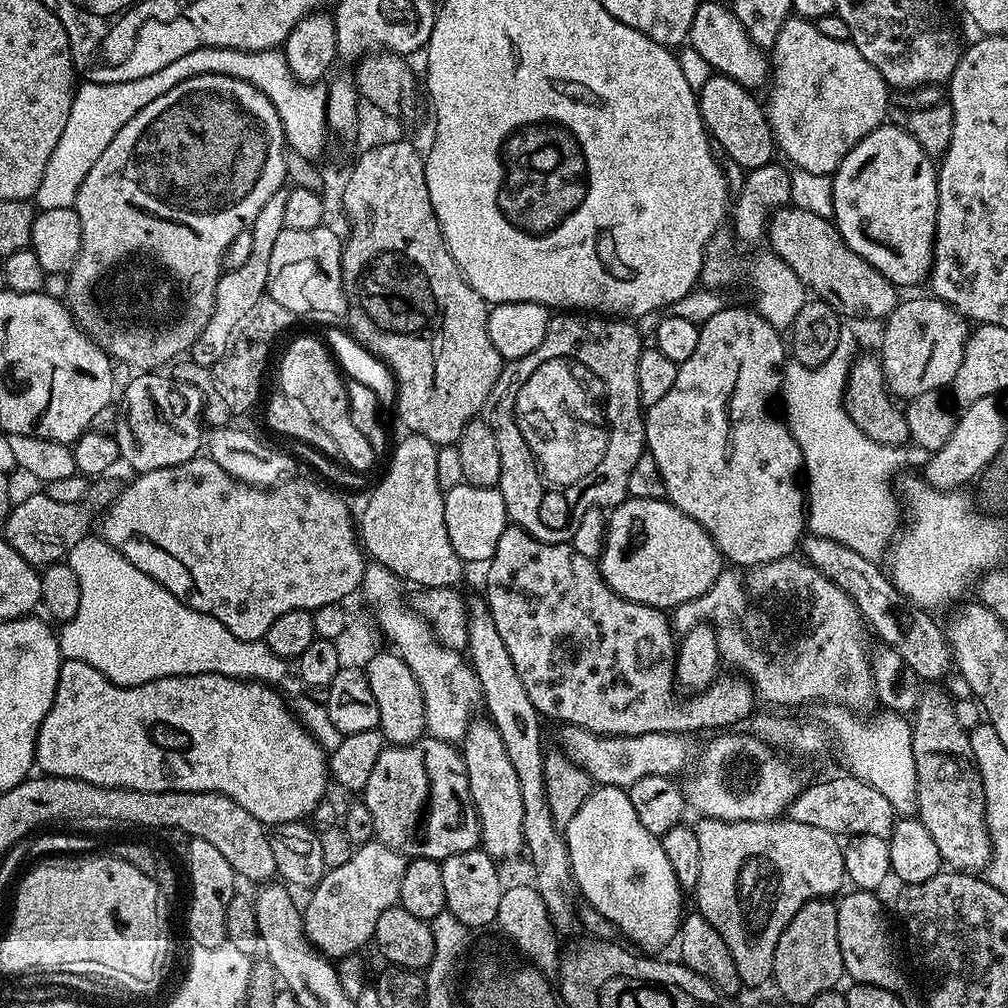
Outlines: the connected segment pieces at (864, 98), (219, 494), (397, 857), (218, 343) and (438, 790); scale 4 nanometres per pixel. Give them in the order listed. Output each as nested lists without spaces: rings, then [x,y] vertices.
[[[790,18],[770,50],[770,64],[766,111],[776,147],[782,156],[784,152],[783,159],[789,165],[831,177],[842,158],[866,134],[885,123],[890,99],[888,83],[858,54],[851,40],[826,38],[815,22]]]
[[[197,455],[194,460],[187,460],[178,466],[166,466],[162,470],[150,470],[139,473],[133,484],[128,484],[120,492],[120,497],[108,508],[104,516],[104,532],[102,539],[114,550],[118,550],[142,574],[154,578],[163,588],[175,594],[183,604],[189,604],[194,610],[204,612],[213,616],[234,638],[243,640],[263,640],[264,635],[270,630],[270,622],[274,618],[282,618],[282,614],[290,614],[290,610],[311,610],[318,606],[327,604],[338,604],[347,601],[347,596],[359,589],[360,583],[364,580],[364,569],[366,567],[366,552],[362,547],[361,537],[358,535],[357,525],[354,523],[354,514],[348,509],[348,504],[340,496],[331,492],[333,489],[328,486],[319,488],[316,484],[307,484],[304,480],[289,479],[287,482],[275,488],[251,488],[240,480],[234,479],[230,474],[218,466],[207,455]]]
[[[373,838],[359,845],[343,866],[327,869],[322,879],[309,893],[310,900],[303,907],[304,932],[308,940],[325,956],[337,960],[343,956],[353,955],[376,933],[378,919],[383,911],[397,905],[400,899],[402,879],[405,873],[407,857],[399,849],[388,847]]]
[[[284,190],[270,194],[266,206],[262,206],[262,211],[259,212],[258,218],[254,218],[250,229],[254,238],[254,247],[250,250],[250,258],[246,258],[246,263],[241,268],[227,269],[221,275],[214,298],[214,314],[210,318],[210,322],[206,322],[206,330],[202,330],[202,334],[194,342],[190,353],[190,358],[194,362],[209,366],[218,363],[226,354],[229,344],[232,343],[232,338],[236,335],[236,328],[242,322],[242,318],[246,318],[250,309],[267,293],[270,253],[274,250],[274,242],[278,239],[278,234],[282,234],[285,227],[287,197],[287,191]]]
[[[427,734],[421,736],[416,745],[420,747],[420,752],[423,752],[423,762],[428,775],[426,823],[422,828],[423,859],[442,862],[459,852],[480,848],[480,819],[470,798],[470,782],[466,778],[464,758],[457,745]]]

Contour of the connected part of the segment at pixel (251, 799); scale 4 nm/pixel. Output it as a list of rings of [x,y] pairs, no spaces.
[[[64,660],[60,666],[60,677],[58,678],[58,686],[56,687],[56,693],[54,694],[54,702],[50,706],[50,710],[44,716],[42,726],[38,730],[38,738],[36,739],[36,759],[34,761],[35,767],[39,769],[41,773],[50,776],[65,776],[66,778],[84,779],[86,782],[96,783],[98,786],[104,787],[120,787],[129,788],[130,790],[140,791],[200,791],[200,792],[217,792],[220,795],[225,795],[226,798],[233,799],[234,802],[242,806],[243,809],[248,810],[254,818],[261,821],[265,826],[275,826],[278,824],[285,824],[291,820],[304,820],[308,818],[308,815],[315,810],[320,804],[320,799],[324,796],[324,791],[330,787],[330,775],[329,775],[329,757],[326,755],[324,748],[312,737],[311,733],[303,727],[303,725],[296,719],[296,717],[290,711],[289,705],[284,702],[283,698],[279,696],[275,687],[258,684],[255,680],[235,680],[229,676],[223,676],[222,674],[194,674],[193,676],[171,676],[170,678],[158,678],[154,682],[146,682],[145,684],[139,684],[138,686],[130,686],[129,688],[123,688],[118,686],[114,682],[110,682],[110,678],[106,678],[106,674],[102,674],[98,670],[94,670],[94,666],[90,666],[86,662],[78,662],[77,660]]]

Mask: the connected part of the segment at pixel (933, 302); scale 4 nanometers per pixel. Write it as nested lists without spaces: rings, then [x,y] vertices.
[[[935,298],[927,299],[901,299],[882,324],[884,337],[880,340],[878,355],[884,368],[883,383],[896,398],[947,389],[962,366],[969,325],[949,304]]]

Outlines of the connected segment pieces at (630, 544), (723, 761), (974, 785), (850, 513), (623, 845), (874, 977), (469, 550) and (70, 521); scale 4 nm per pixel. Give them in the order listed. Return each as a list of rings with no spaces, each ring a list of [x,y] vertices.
[[[628,498],[623,504],[615,505],[611,512],[612,517],[608,520],[608,533],[604,536],[604,549],[601,550],[600,556],[598,555],[598,563],[604,580],[622,598],[651,608],[674,610],[680,604],[706,594],[706,590],[714,586],[714,582],[724,571],[726,561],[707,530],[698,526],[694,518],[682,514],[682,510],[668,503],[667,499]]]
[[[728,730],[723,734],[716,734],[712,741],[704,748],[704,753],[699,753],[698,763],[695,765],[696,773],[686,783],[686,800],[700,811],[701,817],[713,816],[715,820],[774,820],[783,817],[788,807],[792,805],[799,794],[802,781],[800,776],[783,760],[777,749],[765,740],[759,740],[756,736],[744,730]]]
[[[925,687],[912,714],[911,750],[918,778],[917,817],[937,843],[940,859],[949,869],[980,874],[992,862],[982,774],[970,746],[969,729],[958,722],[953,701],[938,688]]]
[[[841,338],[838,342],[838,346],[834,350],[834,354],[830,354],[830,358],[826,358],[826,362],[822,362],[822,366],[811,368],[810,366],[802,366],[795,362],[785,363],[782,373],[782,401],[784,400],[782,419],[784,423],[787,424],[790,434],[794,438],[794,442],[798,442],[800,453],[804,459],[802,472],[806,477],[807,531],[814,536],[825,536],[831,540],[837,540],[842,546],[850,546],[850,550],[858,550],[858,554],[862,554],[862,558],[880,562],[885,559],[886,553],[902,524],[902,504],[898,499],[897,493],[896,496],[892,493],[892,479],[895,478],[896,472],[901,471],[900,473],[903,473],[905,471],[903,468],[906,467],[907,464],[917,464],[917,466],[927,464],[930,453],[928,453],[925,448],[917,448],[915,446],[897,446],[894,444],[879,444],[878,442],[874,442],[874,438],[870,438],[866,435],[852,420],[852,413],[846,407],[846,400],[844,404],[844,391],[850,387],[848,371],[852,369],[852,361],[857,355],[857,352],[858,349],[856,349],[854,341],[848,340],[848,338]]]
[[[603,786],[593,790],[586,798],[586,802],[582,802],[582,810],[578,810],[578,814],[574,814],[574,818],[570,818],[570,822],[566,825],[566,839],[572,877],[576,879],[579,895],[589,900],[594,910],[606,914],[606,918],[614,922],[617,933],[621,937],[625,936],[623,937],[625,941],[633,940],[628,942],[648,954],[663,953],[660,951],[671,940],[673,943],[677,939],[680,930],[682,889],[678,878],[674,878],[670,862],[666,859],[666,850],[662,850],[660,837],[650,834],[650,830],[642,826],[627,791],[623,788]]]
[[[849,891],[844,901],[836,904],[838,914],[838,946],[842,946],[842,962],[849,981],[878,986],[887,992],[903,993],[908,980],[900,969],[892,936],[888,933],[888,920],[876,892]]]
[[[462,483],[444,492],[446,532],[450,544],[464,562],[469,565],[491,560],[498,550],[502,534],[510,526],[506,502],[499,487],[470,486]]]
[[[43,491],[36,492],[33,496],[26,497],[25,500],[19,500],[17,499],[9,507],[8,517],[2,522],[2,528],[4,528],[2,539],[10,546],[14,546],[14,550],[18,550],[18,554],[22,554],[22,558],[26,558],[28,564],[47,566],[53,562],[63,561],[68,552],[74,550],[74,546],[78,546],[78,542],[82,542],[85,536],[89,535],[88,523],[91,522],[92,516],[88,513],[87,503],[54,502]]]

